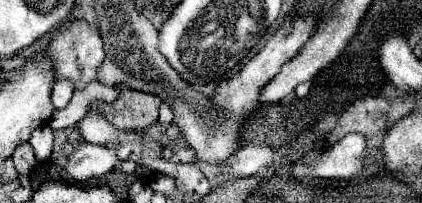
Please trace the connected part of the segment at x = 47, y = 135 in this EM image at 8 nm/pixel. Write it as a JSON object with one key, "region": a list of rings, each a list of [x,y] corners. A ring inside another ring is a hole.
{"region":[[[45,125],[41,129],[35,129],[29,143],[31,143],[31,147],[35,151],[35,157],[39,161],[49,159],[51,153],[53,153],[53,131],[51,131],[51,127]]]}

